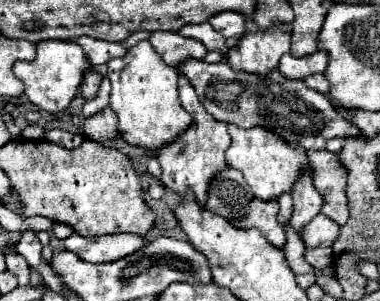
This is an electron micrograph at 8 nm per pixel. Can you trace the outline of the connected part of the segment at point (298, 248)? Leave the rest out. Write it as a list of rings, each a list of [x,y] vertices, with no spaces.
[[[286,222],[284,226],[284,234],[286,234],[286,246],[284,246],[284,254],[286,254],[286,258],[288,258],[288,264],[292,266],[292,270],[298,274],[308,274],[308,272],[312,272],[312,274],[330,274],[330,272],[334,272],[334,264],[328,264],[326,268],[314,268],[314,266],[310,266],[308,262],[304,262],[304,252],[306,252],[306,246],[302,244],[302,240],[300,240],[300,236],[298,236],[298,232],[290,226],[290,222]]]

